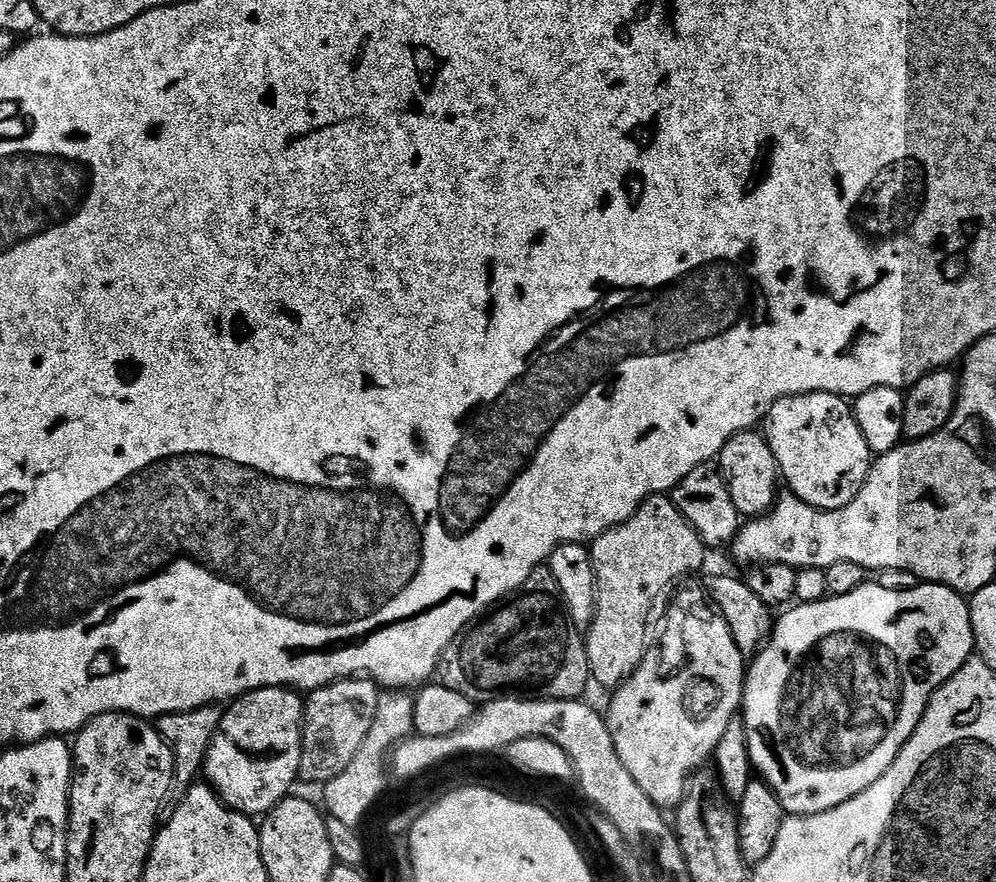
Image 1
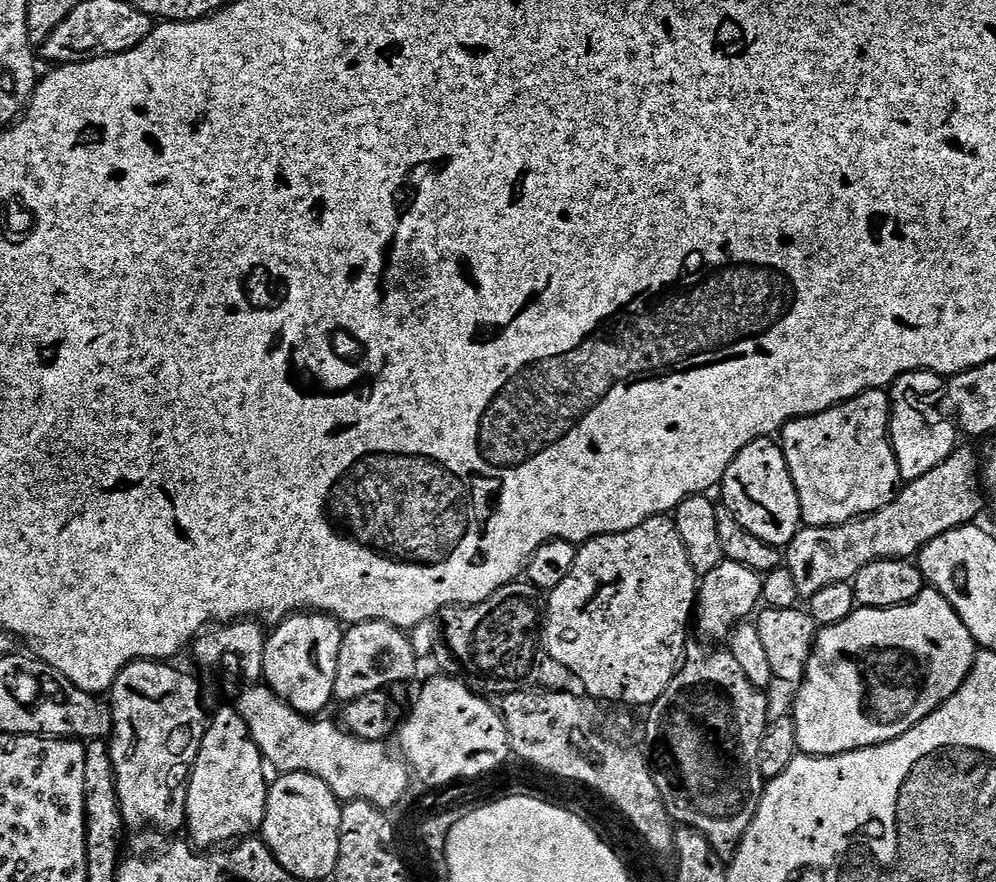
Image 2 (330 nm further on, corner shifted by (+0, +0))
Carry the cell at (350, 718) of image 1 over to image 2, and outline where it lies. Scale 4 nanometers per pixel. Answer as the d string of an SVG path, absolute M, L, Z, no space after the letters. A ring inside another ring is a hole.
M367 620L351 625L342 638L342 650L338 654L338 678L334 682L334 697L347 702L387 689L388 684L400 684L416 672L418 657L409 640L409 633L381 620Z

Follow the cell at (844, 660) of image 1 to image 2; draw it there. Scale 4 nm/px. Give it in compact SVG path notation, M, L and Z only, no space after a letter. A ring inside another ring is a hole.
M924 590L913 602L898 605L896 608L857 607L844 621L821 627L816 634L807 672L798 688L800 693L796 696L796 709L791 709L790 712L792 721L796 724L799 751L805 756L840 756L844 752L853 752L859 748L873 748L879 744L897 740L899 736L906 734L906 730L925 720L935 708L947 702L964 685L965 678L972 673L972 663L976 661L977 651L976 640L970 634L970 630L966 630L962 618L958 618L950 602L946 602L946 598L942 598L942 594L934 590Z

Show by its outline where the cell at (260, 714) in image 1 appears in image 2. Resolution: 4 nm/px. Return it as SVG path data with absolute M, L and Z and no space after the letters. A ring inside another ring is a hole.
M297 612L281 620L264 642L263 683L273 688L301 716L312 718L323 713L320 711L334 700L338 654L344 633L340 621L323 612Z

